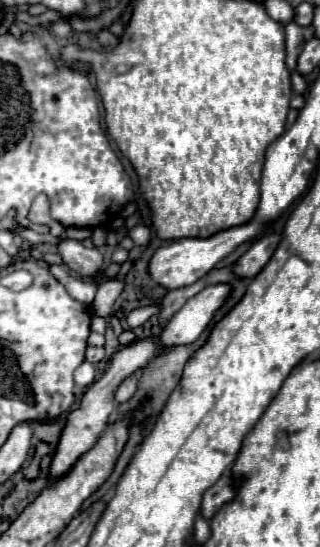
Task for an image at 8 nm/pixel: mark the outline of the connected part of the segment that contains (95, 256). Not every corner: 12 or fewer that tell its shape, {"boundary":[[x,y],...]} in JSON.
{"boundary":[[61,237],[57,249],[63,263],[81,277],[103,269],[99,249]]}

